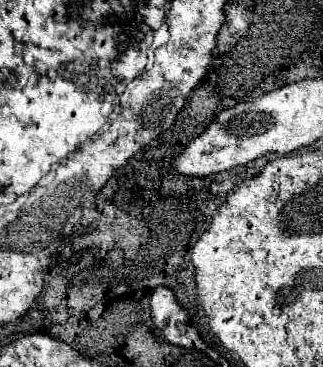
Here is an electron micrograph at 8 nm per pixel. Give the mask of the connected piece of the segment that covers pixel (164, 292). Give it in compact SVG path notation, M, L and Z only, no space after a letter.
M158 287L150 299L152 321L162 331L164 339L188 349L204 349L200 331L190 327L188 311L176 301L176 295L168 287Z

